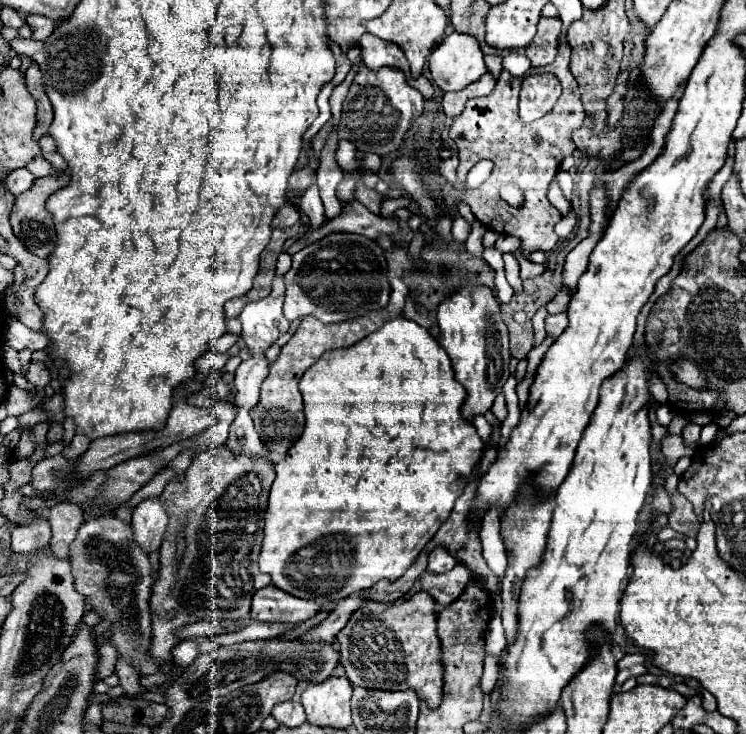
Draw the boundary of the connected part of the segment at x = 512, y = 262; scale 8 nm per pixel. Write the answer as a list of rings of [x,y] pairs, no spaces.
[[[512,253],[504,255],[504,269],[506,269],[506,279],[512,285],[514,293],[522,291],[522,279],[520,279],[520,265],[518,259]]]

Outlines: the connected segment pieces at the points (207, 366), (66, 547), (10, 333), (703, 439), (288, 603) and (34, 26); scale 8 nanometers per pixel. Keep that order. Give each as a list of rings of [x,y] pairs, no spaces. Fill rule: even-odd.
[[[206,351],[202,357],[196,359],[196,371],[220,371],[230,355],[228,353],[216,353],[216,351]]]
[[[58,503],[48,511],[48,523],[52,527],[50,549],[58,559],[70,559],[70,545],[76,539],[80,525],[84,523],[84,511],[74,503]]]
[[[18,319],[8,321],[8,329],[4,331],[4,339],[6,339],[6,345],[16,351],[22,351],[22,349],[38,351],[38,349],[46,349],[50,345],[50,337],[46,337],[46,333],[34,331]]]
[[[709,423],[702,427],[700,433],[700,439],[698,441],[699,446],[709,445],[717,433],[719,426],[716,423]]]
[[[274,585],[262,587],[252,597],[250,617],[264,623],[300,623],[318,611],[318,603],[298,599]]]
[[[28,15],[26,23],[32,29],[32,39],[36,41],[44,41],[46,37],[50,37],[50,33],[54,31],[54,21],[48,17],[40,17],[40,15]]]

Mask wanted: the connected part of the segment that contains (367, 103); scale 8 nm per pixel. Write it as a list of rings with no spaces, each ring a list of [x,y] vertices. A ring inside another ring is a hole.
[[[362,67],[350,85],[348,97],[344,101],[338,139],[352,141],[360,153],[388,155],[396,151],[404,139],[404,133],[410,129],[412,119],[424,111],[424,97],[418,89],[406,83],[402,71],[392,67],[382,67],[372,71]]]

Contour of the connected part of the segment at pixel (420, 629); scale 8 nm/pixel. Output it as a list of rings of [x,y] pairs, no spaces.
[[[418,591],[410,599],[394,603],[366,599],[364,605],[350,615],[346,627],[336,635],[342,653],[342,665],[352,685],[374,689],[408,689],[414,687],[420,699],[430,707],[442,701],[442,643],[436,635],[436,601]]]

